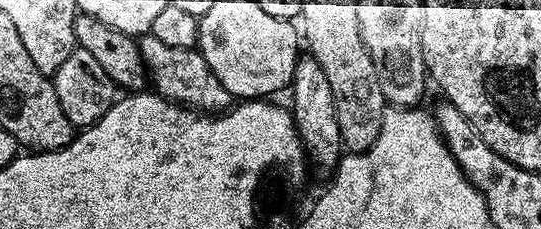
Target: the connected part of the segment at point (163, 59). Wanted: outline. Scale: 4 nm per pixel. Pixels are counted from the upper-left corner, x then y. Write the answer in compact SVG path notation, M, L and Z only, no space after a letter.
M151 35L142 36L139 46L148 80L161 97L166 97L176 105L184 105L187 109L200 111L206 115L217 115L230 108L231 96L220 85L219 79L212 73L211 67L207 65L207 60L198 48L167 47L167 43Z

